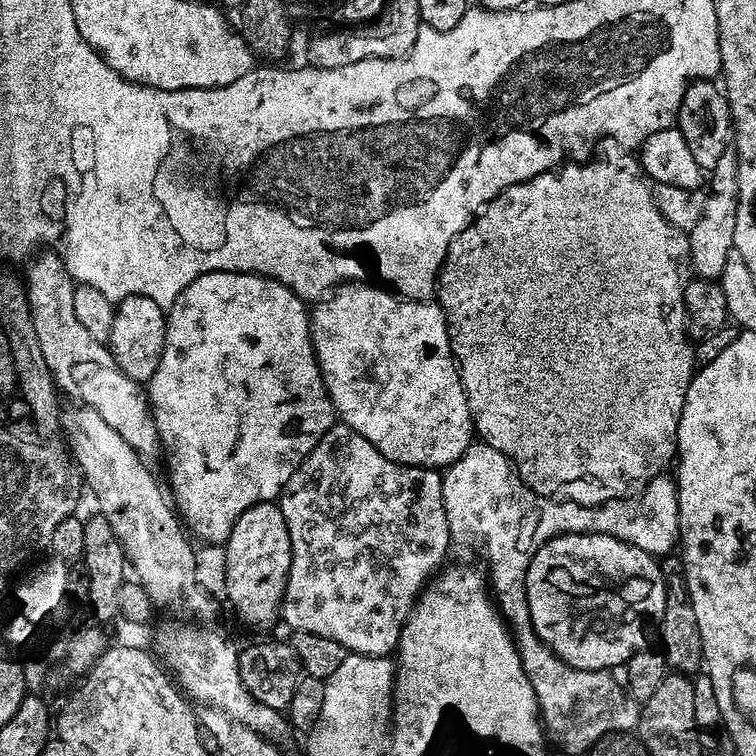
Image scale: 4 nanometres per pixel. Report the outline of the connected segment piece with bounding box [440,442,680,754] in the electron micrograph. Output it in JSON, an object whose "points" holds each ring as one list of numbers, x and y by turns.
{"points":[[473,442,461,456,443,469,440,477,442,502,448,523,448,535,451,543,480,544,484,556,488,559,487,571,490,573,490,588,495,603,501,613,510,621,511,631,517,648,520,649,520,661,524,673,528,675,530,686,536,695,536,706,541,725,547,739,568,752,587,753,592,743,611,732,632,732,639,722,640,709,637,701,628,695,625,685,616,680,611,671,591,672,578,670,569,664,563,664,551,650,530,630,528,623,528,603,524,597,524,575,530,566,532,556,548,540,556,536,565,536,568,532,597,532,610,534,628,544,638,546,640,552,646,552,653,558,663,558,677,547,680,534,680,507,676,497,676,482,671,475,661,474,648,481,639,492,625,496,623,500,611,500,605,504,579,504,569,500,554,500,540,496,524,485,516,473,515,467,507,456,503,456,494,446,483,442]]}

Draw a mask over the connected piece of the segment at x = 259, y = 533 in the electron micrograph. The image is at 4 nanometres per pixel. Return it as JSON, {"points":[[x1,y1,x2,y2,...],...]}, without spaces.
{"points":[[279,503,247,508,234,522,224,550,224,592,237,618,252,628,270,627,280,616,280,602,292,561,290,534]]}

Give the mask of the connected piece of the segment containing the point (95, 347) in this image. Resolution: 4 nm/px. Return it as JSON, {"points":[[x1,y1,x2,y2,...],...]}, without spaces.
{"points":[[40,250,31,257,28,264,28,277,24,276,22,283,28,294,30,314,34,318,34,334,38,334,38,347,42,349,42,358,46,358,46,366,50,366,50,374,56,381,56,387,61,393,69,396,69,401,77,405,93,408,113,430,124,439,125,444,132,449,137,457,157,455,160,448,160,436,156,433,156,423,152,418,152,411,148,403,145,389,137,381,126,378,122,370,114,362,107,343,96,340,78,322,74,314,73,281,70,273,64,269,64,261,55,251]]}

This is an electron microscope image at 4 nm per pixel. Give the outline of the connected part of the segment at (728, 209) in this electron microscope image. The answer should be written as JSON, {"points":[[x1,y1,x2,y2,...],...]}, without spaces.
{"points":[[727,150,718,158,718,166,710,169,706,180,706,195,702,218,698,218,698,226,687,233,687,259,692,259,692,268,697,277,716,280,722,274,728,253,734,248,734,222,738,210,738,164,735,151]]}

